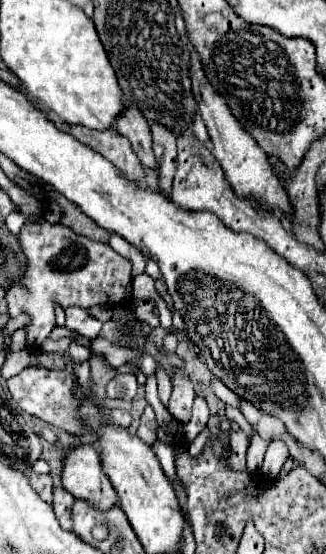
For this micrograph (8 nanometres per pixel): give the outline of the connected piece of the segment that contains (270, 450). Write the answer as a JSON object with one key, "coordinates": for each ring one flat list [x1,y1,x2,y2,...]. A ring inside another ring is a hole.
{"coordinates":[[279,439,272,440,266,450,264,466,267,475,274,475,274,478,266,478,268,481,277,479,278,474,289,457,289,450,286,444]]}

